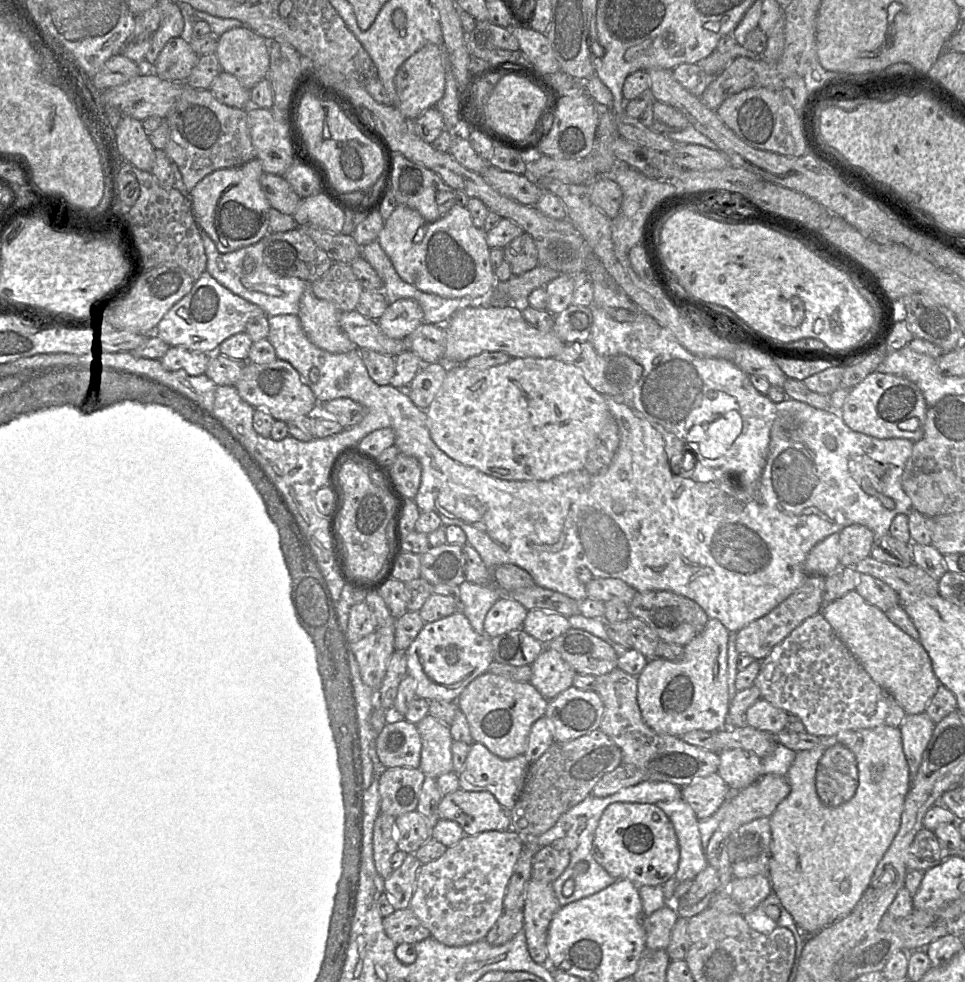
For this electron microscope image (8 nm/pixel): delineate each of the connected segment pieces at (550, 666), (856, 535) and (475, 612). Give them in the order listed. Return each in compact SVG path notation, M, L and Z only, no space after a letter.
M544 648L530 666L532 675L529 683L548 701L573 686L576 671L555 650Z
M853 524L843 528L839 532L840 566L854 566L870 556L874 540L873 532L863 525Z
M465 580L459 585L460 610L469 620L473 629L482 635L484 620L489 609L501 598L500 589L496 585L478 585Z

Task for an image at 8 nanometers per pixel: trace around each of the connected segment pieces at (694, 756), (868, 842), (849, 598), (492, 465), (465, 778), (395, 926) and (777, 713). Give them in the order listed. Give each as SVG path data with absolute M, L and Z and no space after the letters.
M616 667L611 672L596 677L595 680L594 692L599 695L604 706L599 730L606 734L620 749L622 765L635 766L646 775L646 781L668 782L680 788L697 778L717 773L720 762L718 752L690 745L679 737L657 733L644 722L637 702L637 677Z
M879 726L872 729L842 731L833 736L818 738L820 738L820 742L814 748L796 753L795 760L786 776L790 793L769 818L771 858L767 875L771 882L772 892L791 914L800 931L808 937L817 934L827 926L847 916L853 910L868 887L877 864L900 828L906 794L910 789L909 768L902 748L900 727Z
M855 590L824 605L820 613L871 679L894 698L906 715L925 711L940 683L933 672L930 658L919 640L912 639L894 625L883 611L866 602Z
M512 358L505 364L487 369L468 368L464 364L449 366L442 386L425 413L430 436L445 454L463 465L475 467L486 475L502 480L549 480L564 473L583 469L597 475L606 471L620 442L619 429L606 398L586 381L580 369L558 358Z
M473 742L469 745L464 768L457 774L460 789L468 792L489 792L506 811L510 812L521 794L530 765L531 762L525 755L504 760L492 754L484 745Z
M410 908L395 910L383 918L387 936L396 944L416 944L430 937L429 930L421 923Z
M759 698L745 714L745 722L749 727L773 736L786 729L787 714L763 698Z

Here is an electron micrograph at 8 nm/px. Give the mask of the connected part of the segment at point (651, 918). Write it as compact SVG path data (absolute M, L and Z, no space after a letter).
M667 904L647 916L644 922L647 948L666 950L671 940L672 929L678 918L673 904Z

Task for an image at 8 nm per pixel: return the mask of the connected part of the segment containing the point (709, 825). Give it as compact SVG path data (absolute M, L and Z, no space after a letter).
M732 792L728 799L721 805L721 807L709 818L698 820L691 806L682 798L673 801L658 802L655 805L660 808L672 822L675 833L678 839L680 849L680 859L678 870L675 878L678 883L693 880L699 873L701 873L707 866L705 857L705 850L708 843L719 827L725 812L728 809L728 802L734 793Z

